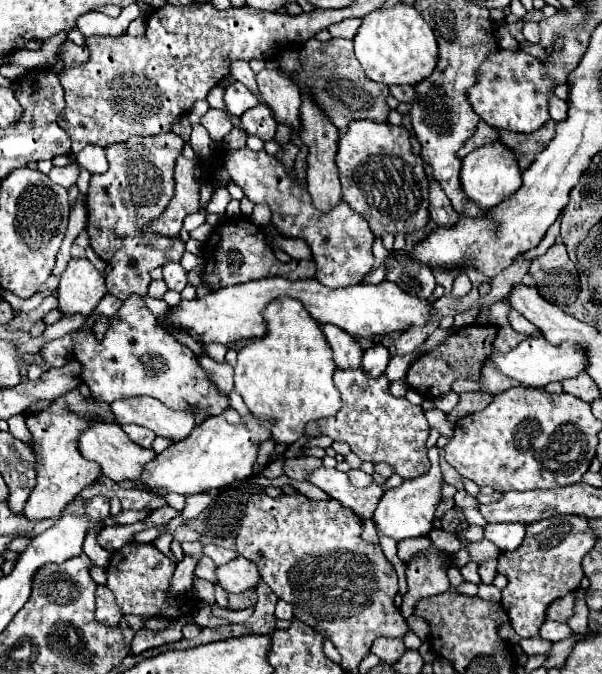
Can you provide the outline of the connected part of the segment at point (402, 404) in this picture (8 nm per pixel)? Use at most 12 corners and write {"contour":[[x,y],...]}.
{"contour":[[338,368],[336,416],[308,438],[346,442],[402,478],[430,470],[422,406],[386,374]]}

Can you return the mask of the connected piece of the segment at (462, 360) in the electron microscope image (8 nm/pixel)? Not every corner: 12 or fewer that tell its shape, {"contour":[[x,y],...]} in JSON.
{"contour":[[472,324],[412,362],[408,386],[434,400],[478,382],[498,328]]}

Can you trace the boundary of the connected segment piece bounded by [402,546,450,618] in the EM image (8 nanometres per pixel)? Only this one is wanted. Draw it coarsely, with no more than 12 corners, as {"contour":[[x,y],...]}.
{"contour":[[438,548],[418,552],[406,566],[408,592],[402,616],[420,598],[450,588],[448,556]]}

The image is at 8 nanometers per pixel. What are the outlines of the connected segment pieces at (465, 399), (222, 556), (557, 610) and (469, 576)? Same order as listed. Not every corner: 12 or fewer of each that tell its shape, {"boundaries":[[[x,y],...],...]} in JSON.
{"boundaries":[[[464,392],[448,422],[456,422],[470,412],[486,408],[494,394]],[[204,546],[204,554],[222,566],[238,556],[236,550]],[[574,594],[554,600],[546,618],[568,622],[574,614]],[[478,564],[462,566],[462,576],[468,582],[480,584]]]}

